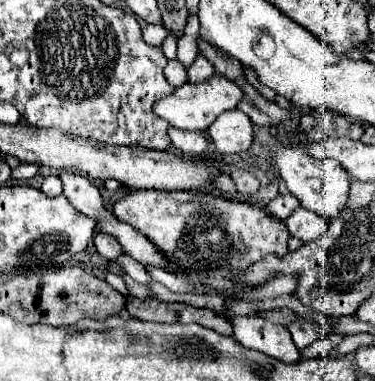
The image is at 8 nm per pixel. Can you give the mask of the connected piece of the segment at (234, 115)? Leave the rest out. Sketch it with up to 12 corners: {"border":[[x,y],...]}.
{"border":[[241,110],[223,112],[207,138],[221,154],[245,152],[253,124]]}

